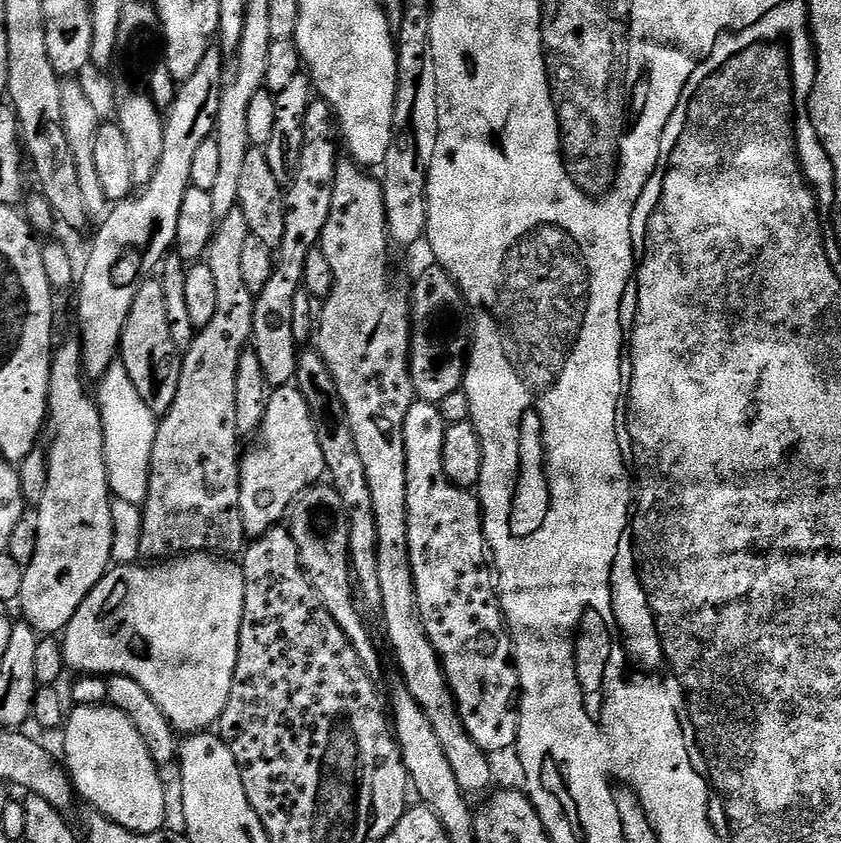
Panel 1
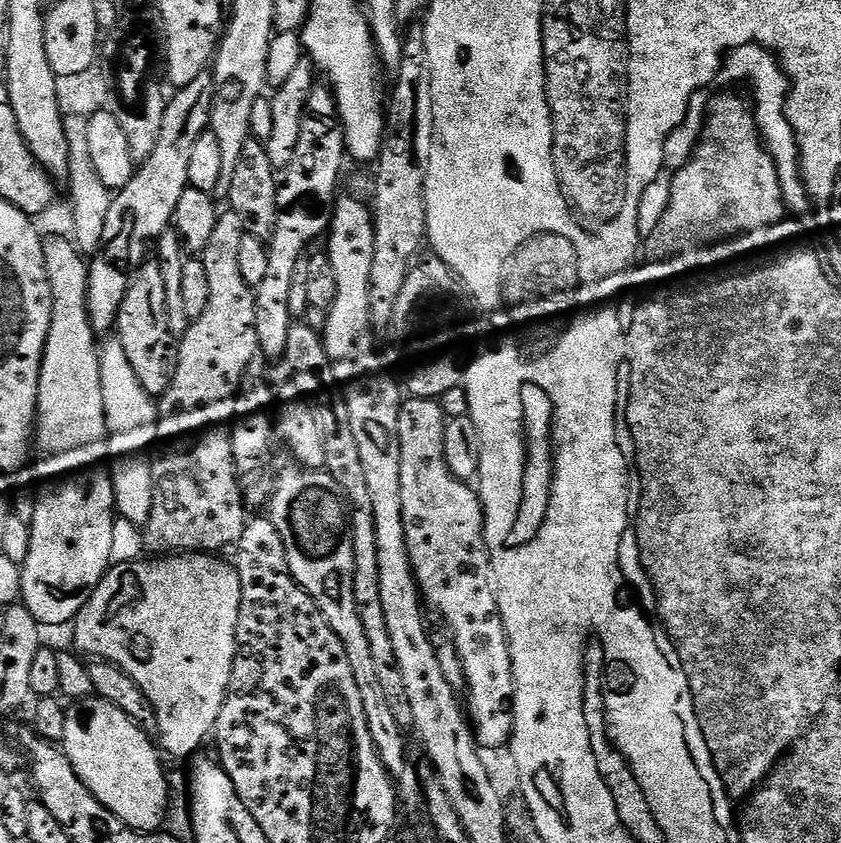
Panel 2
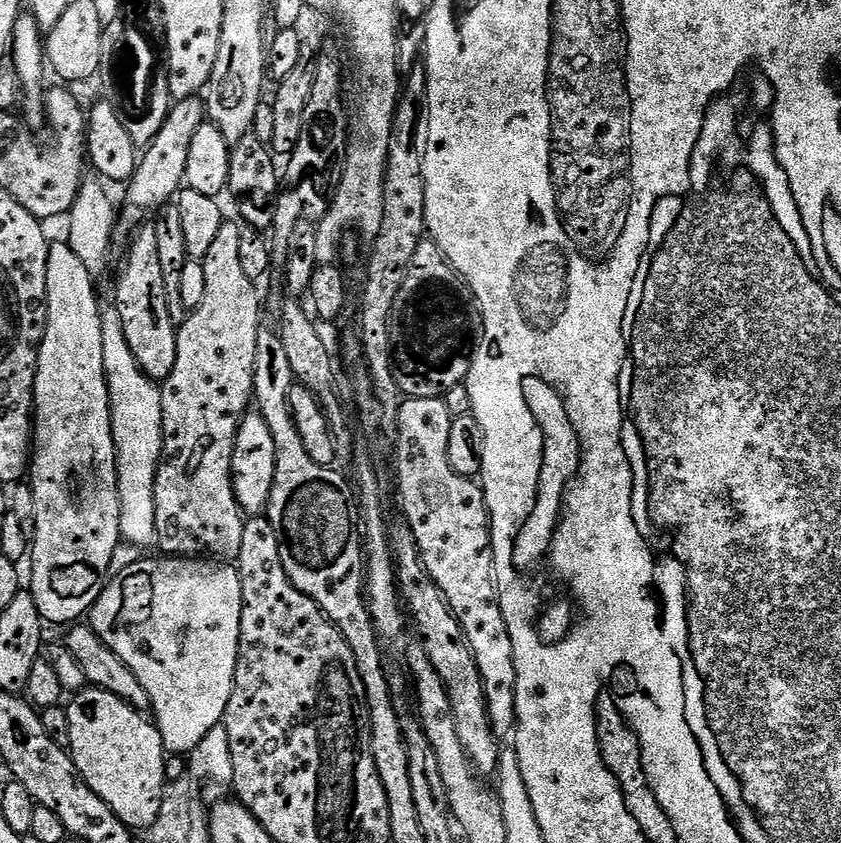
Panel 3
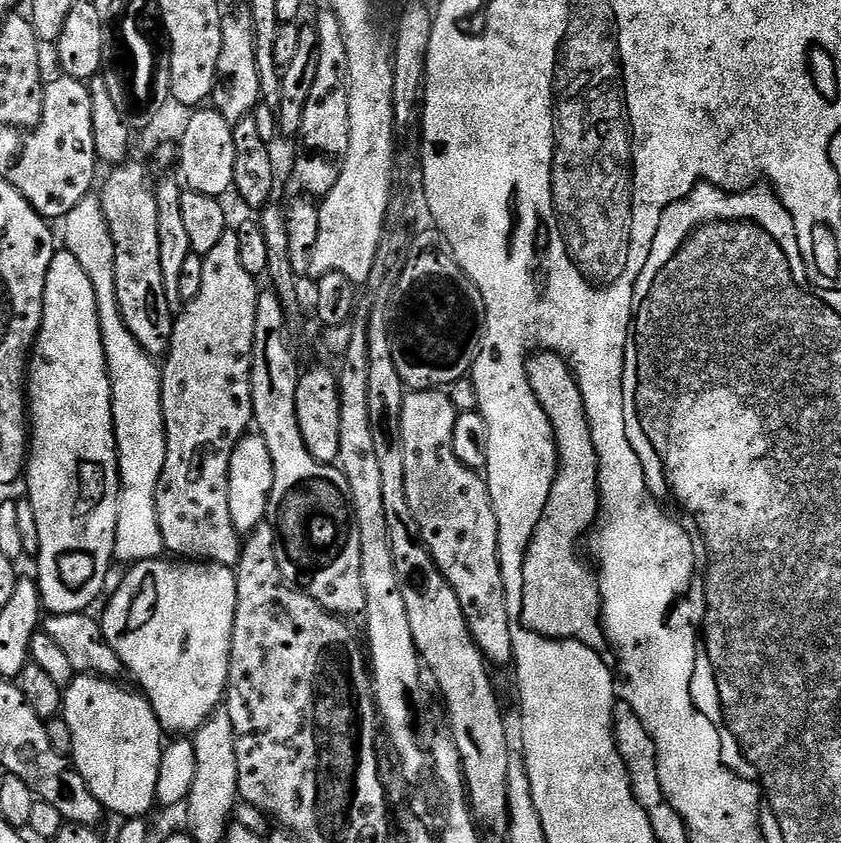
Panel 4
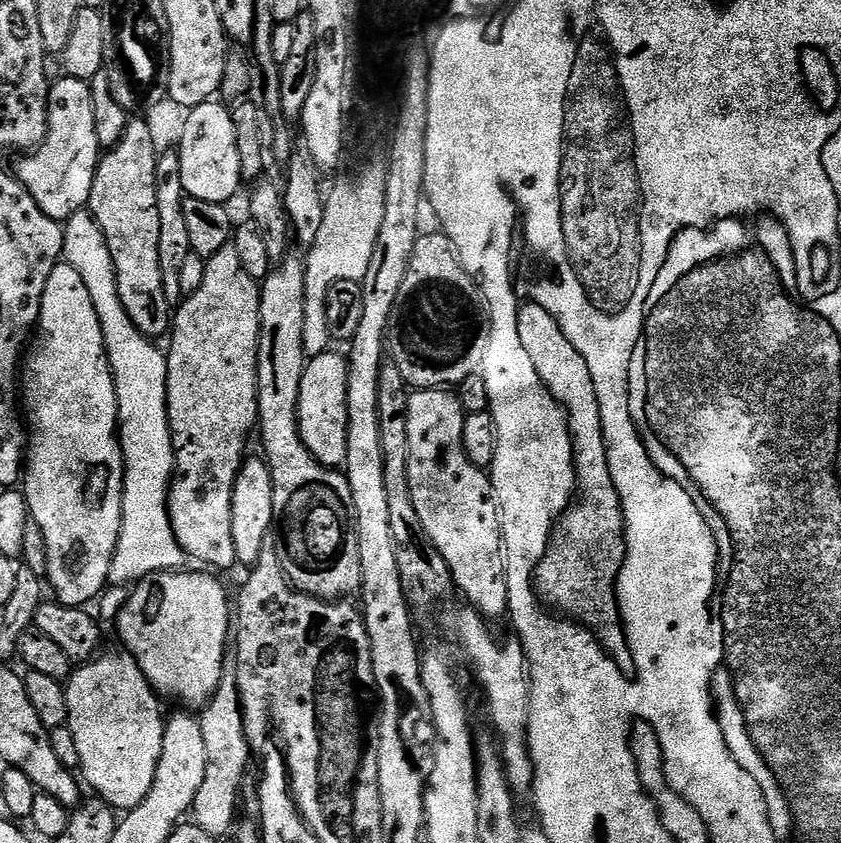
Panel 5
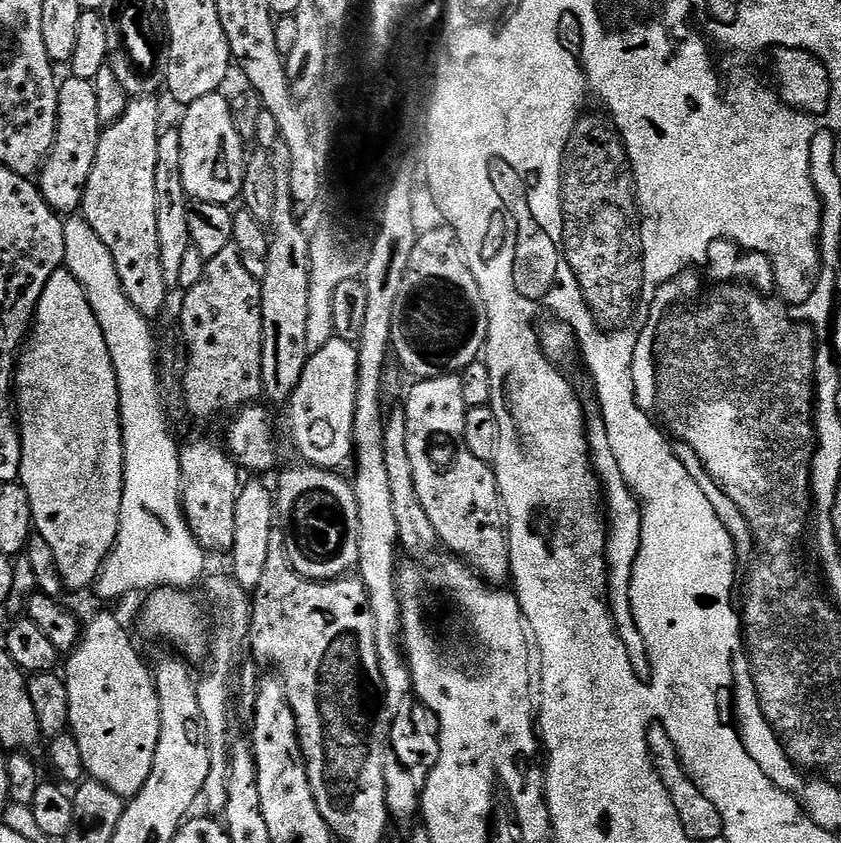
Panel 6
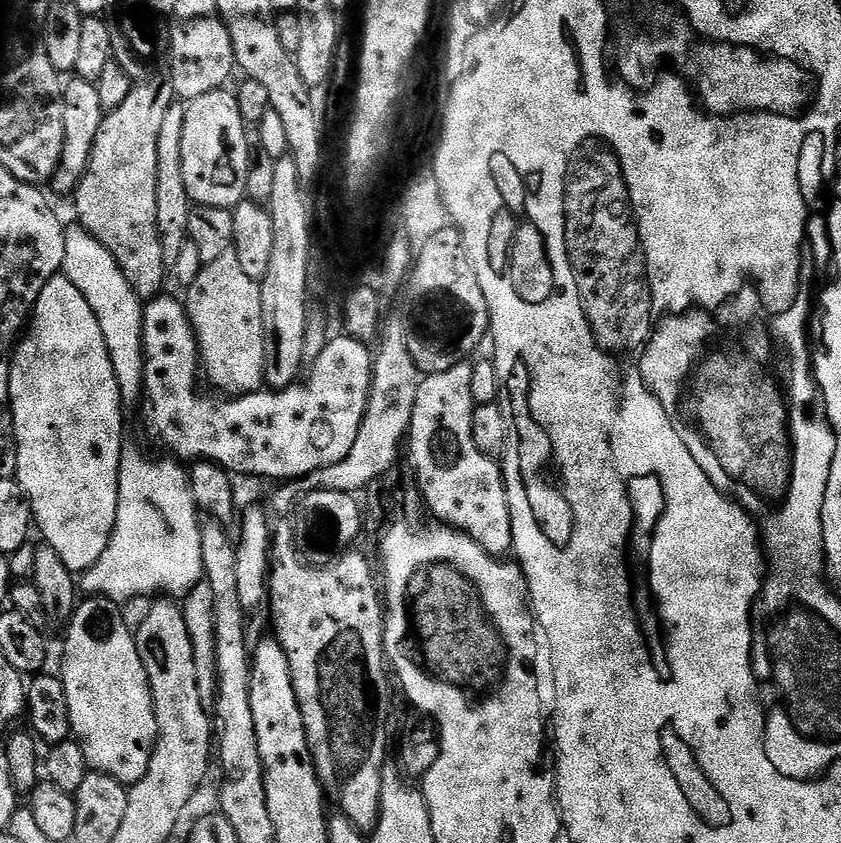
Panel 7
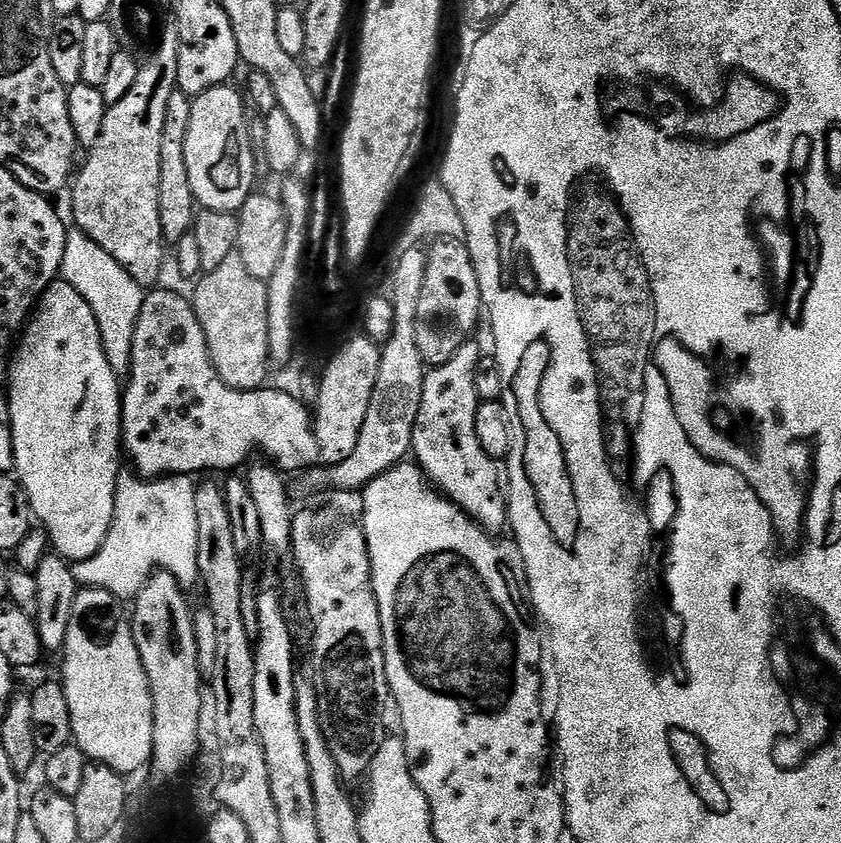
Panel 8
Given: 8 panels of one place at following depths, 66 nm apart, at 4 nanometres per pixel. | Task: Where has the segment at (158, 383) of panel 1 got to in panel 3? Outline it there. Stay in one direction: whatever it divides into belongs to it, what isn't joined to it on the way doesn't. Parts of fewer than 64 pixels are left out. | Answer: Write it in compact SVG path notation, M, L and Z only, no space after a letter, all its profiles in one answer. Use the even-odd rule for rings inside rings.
M144 227L135 229L136 237L128 248L128 261L116 284L114 307L118 310L118 318L122 318L122 330L126 334L126 342L130 342L130 350L134 350L134 358L138 358L138 364L151 380L162 382L170 374L170 370L174 370L174 358L178 358L178 326L170 318L170 310L166 306L166 282L162 282L162 266L158 262L158 234L155 227Z

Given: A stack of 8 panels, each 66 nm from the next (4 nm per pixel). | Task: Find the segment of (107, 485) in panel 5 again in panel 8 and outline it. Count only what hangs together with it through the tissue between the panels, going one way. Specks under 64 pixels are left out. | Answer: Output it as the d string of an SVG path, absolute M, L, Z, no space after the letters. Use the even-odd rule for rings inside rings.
M63 278L40 297L8 365L8 405L14 434L15 475L32 507L39 527L48 533L55 555L69 562L89 560L102 546L114 518L116 480L122 465L120 405L122 384L102 346L94 310Z

